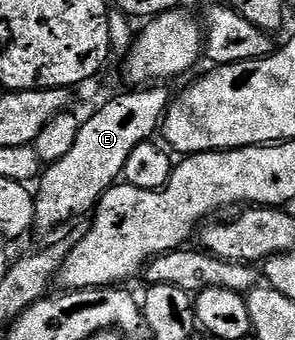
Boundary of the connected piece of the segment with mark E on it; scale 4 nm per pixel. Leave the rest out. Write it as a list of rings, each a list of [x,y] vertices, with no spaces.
[[[137,87],[133,93],[113,97],[98,113],[81,121],[81,130],[71,151],[52,162],[42,172],[35,189],[35,225],[39,230],[53,229],[72,217],[92,214],[101,196],[118,184],[125,172],[127,155],[146,144],[153,132],[162,128],[169,109],[171,93],[165,87]]]

